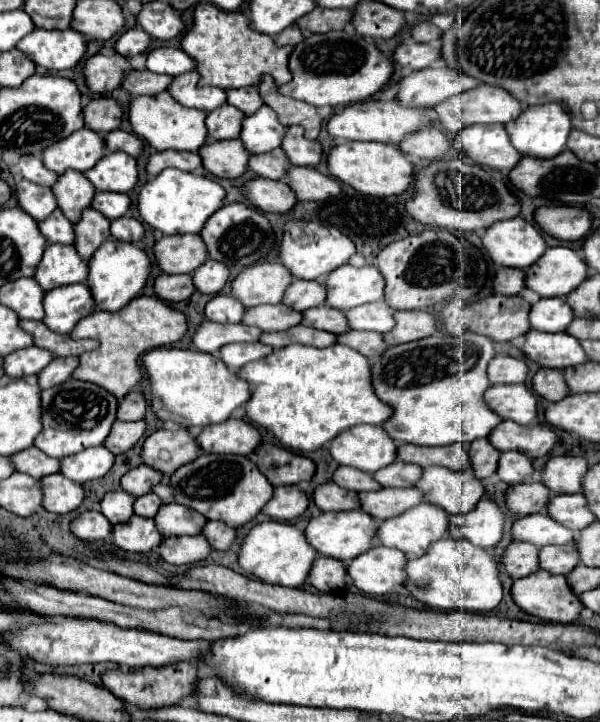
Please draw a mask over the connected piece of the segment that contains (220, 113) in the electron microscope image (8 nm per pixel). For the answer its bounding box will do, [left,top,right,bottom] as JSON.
[206,104,246,140]

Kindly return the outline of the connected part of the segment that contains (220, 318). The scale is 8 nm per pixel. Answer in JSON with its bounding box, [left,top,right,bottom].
[204,294,246,322]

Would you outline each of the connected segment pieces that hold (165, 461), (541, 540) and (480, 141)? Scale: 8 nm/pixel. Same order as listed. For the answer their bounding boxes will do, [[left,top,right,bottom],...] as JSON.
[[142,428,202,474],[512,514,572,548],[456,124,522,170]]

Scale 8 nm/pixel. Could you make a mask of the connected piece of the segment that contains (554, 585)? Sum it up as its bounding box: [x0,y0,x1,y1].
[512,570,584,624]

